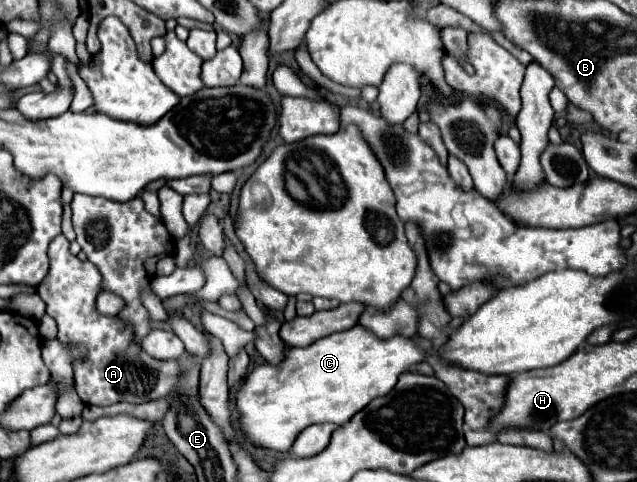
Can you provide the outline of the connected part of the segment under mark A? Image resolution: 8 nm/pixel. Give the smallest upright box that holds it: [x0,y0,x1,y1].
[38,234,182,406]

